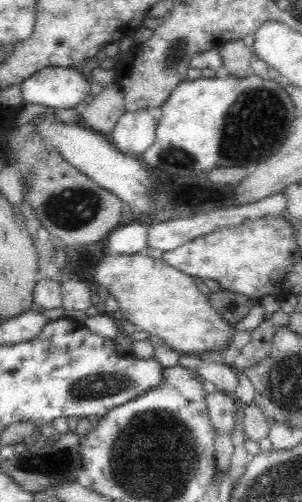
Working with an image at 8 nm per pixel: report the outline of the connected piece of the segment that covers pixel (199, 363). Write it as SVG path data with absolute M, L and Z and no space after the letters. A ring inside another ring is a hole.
M196 354L183 358L182 362L188 368L198 371L203 377L216 387L217 391L232 394L236 388L236 369L229 364L218 364L211 360L200 360Z

